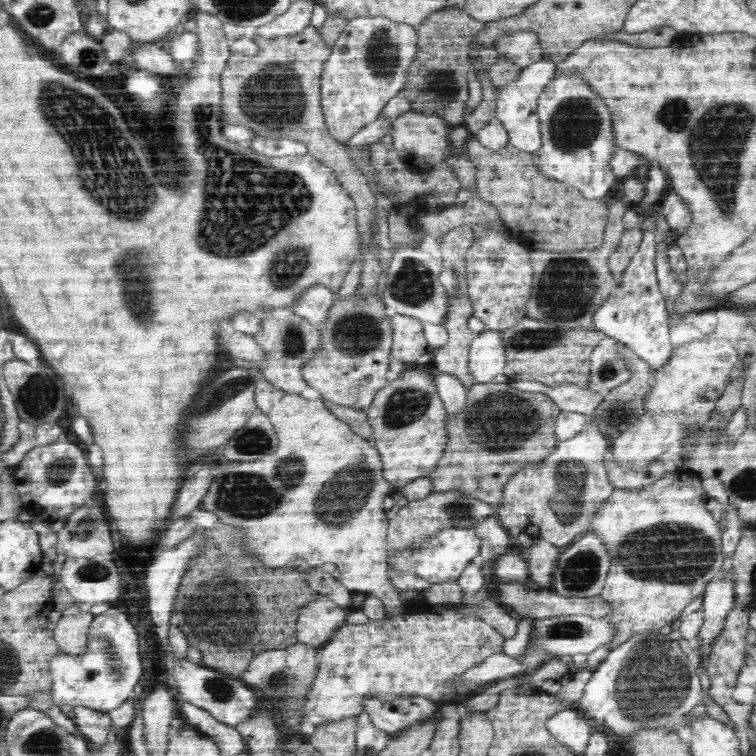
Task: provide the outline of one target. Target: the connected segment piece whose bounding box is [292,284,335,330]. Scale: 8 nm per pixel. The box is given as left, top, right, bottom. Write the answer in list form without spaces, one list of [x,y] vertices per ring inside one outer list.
[[[320,284],[310,286],[300,300],[294,302],[293,310],[299,316],[312,323],[318,330],[324,328],[330,308],[334,306],[335,294]]]

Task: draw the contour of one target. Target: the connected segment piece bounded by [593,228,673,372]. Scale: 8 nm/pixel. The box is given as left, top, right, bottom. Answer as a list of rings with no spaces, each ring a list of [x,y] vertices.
[[[646,228],[642,234],[642,242],[631,258],[630,264],[624,269],[619,285],[614,294],[596,309],[593,316],[596,331],[612,336],[621,344],[632,348],[640,358],[644,358],[656,372],[658,366],[670,362],[672,344],[668,338],[668,308],[661,294],[657,270],[655,269],[656,236],[655,228]]]

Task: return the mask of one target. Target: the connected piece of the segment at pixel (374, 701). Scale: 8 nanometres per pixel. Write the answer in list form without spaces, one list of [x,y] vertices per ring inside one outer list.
[[[376,697],[363,700],[363,711],[370,715],[376,728],[388,733],[390,737],[400,731],[431,719],[438,706],[424,697],[398,697],[382,701]]]

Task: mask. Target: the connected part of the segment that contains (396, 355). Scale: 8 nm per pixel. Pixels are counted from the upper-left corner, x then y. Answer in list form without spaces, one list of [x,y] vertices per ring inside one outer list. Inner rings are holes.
[[[400,314],[391,319],[391,357],[401,363],[416,363],[430,349],[423,333],[423,324],[416,318]]]

